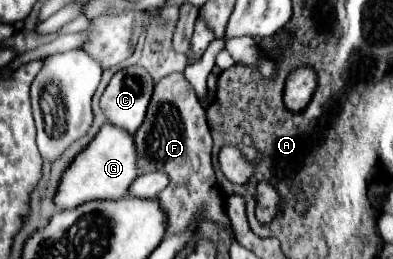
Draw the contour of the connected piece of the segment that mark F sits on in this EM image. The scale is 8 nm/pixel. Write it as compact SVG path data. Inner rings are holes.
M174 72L156 84L152 102L148 106L146 120L140 126L140 130L136 132L136 152L140 158L140 172L164 170L170 176L170 184L158 196L158 200L168 216L168 232L184 230L184 226L188 226L188 222L192 222L192 214L196 214L196 210L208 210L208 220L214 220L220 224L230 224L230 220L224 212L224 200L220 196L220 188L216 186L216 176L214 176L214 168L212 168L212 136L210 136L210 130L206 124L206 112L200 106L192 84L184 78L182 72Z

